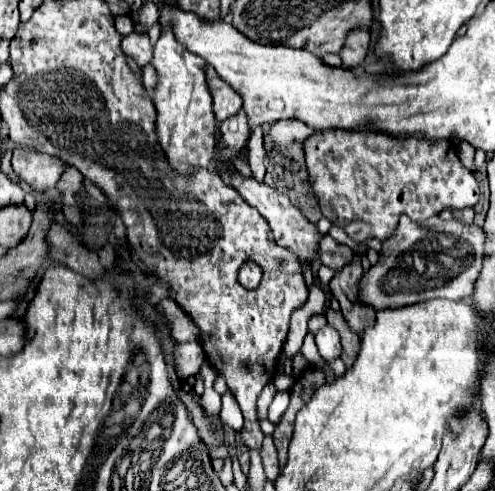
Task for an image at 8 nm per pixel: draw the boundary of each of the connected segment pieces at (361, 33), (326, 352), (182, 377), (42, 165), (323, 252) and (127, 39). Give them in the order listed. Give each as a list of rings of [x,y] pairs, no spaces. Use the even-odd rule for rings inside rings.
[[[362,28],[350,30],[346,44],[342,46],[342,52],[340,52],[342,64],[344,66],[360,64],[368,52],[368,44],[370,44],[370,34],[366,30],[362,30]]]
[[[324,326],[322,330],[318,330],[316,334],[316,344],[320,350],[320,356],[326,362],[332,362],[336,358],[340,358],[342,354],[342,346],[340,346],[340,336],[332,326]]]
[[[198,342],[178,344],[174,350],[174,370],[180,382],[186,382],[190,376],[198,374],[204,362],[204,352]]]
[[[16,148],[12,156],[12,166],[14,172],[30,184],[36,192],[50,190],[58,184],[60,176],[68,170],[68,166],[58,160],[56,156],[46,156],[36,150],[26,150],[26,148]]]
[[[322,236],[318,254],[320,254],[322,264],[328,266],[328,268],[334,268],[334,270],[342,270],[346,264],[352,262],[350,248],[336,244],[336,240],[332,240],[330,236]]]
[[[128,34],[122,38],[122,50],[128,54],[138,66],[146,66],[152,60],[152,44],[146,34]]]

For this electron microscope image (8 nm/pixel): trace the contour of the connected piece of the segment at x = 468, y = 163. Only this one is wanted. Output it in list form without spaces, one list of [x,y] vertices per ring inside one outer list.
[[[460,142],[460,146],[458,146],[458,156],[460,156],[460,162],[470,170],[470,172],[474,172],[474,146],[472,144],[468,144],[468,142]]]

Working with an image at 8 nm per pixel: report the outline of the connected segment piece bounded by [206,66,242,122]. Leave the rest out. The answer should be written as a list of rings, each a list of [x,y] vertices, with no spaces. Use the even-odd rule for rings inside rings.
[[[206,66],[206,78],[214,98],[214,114],[218,122],[234,116],[242,108],[242,98],[210,66]]]

